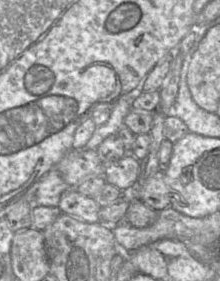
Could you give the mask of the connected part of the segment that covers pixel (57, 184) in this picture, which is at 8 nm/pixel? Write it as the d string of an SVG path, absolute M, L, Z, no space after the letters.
M51 169L32 184L20 199L37 206L58 207L61 195L70 189L57 169Z

